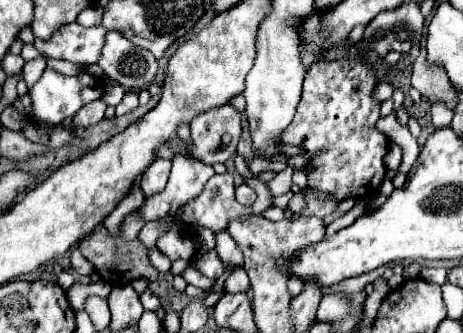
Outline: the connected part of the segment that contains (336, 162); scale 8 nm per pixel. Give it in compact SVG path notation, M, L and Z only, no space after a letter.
M363 58L311 64L295 118L281 134L285 144L299 146L309 154L307 188L331 194L335 202L347 196L367 200L379 192L387 172L383 158L389 138L375 126L381 118L381 102L373 100L375 88L375 68Z

